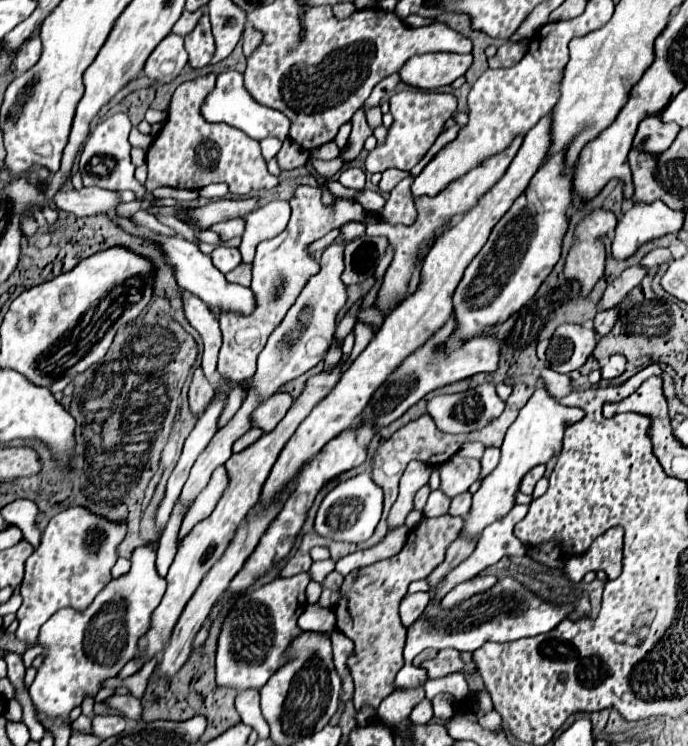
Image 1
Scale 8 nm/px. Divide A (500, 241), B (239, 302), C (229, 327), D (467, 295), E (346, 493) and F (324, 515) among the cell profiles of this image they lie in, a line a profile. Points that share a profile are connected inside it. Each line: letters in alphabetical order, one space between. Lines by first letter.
A D
B
C
E F

